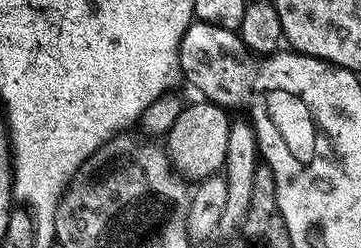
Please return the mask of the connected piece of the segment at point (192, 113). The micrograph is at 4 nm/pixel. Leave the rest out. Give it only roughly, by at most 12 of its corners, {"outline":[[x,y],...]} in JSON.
{"outline":[[214,102],[184,105],[165,153],[184,179],[218,175],[232,119]]}

